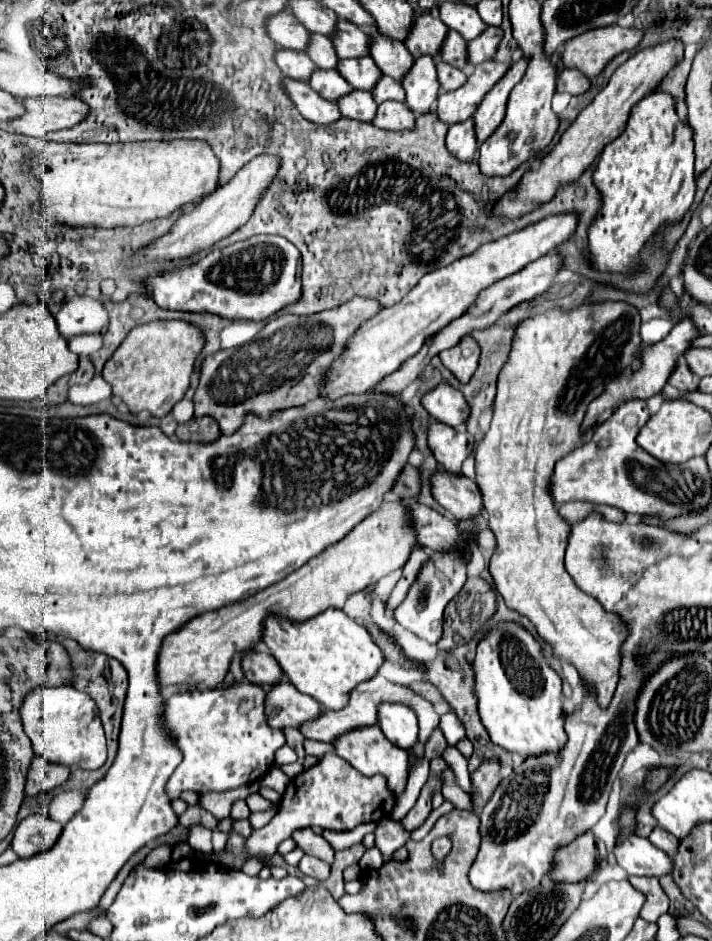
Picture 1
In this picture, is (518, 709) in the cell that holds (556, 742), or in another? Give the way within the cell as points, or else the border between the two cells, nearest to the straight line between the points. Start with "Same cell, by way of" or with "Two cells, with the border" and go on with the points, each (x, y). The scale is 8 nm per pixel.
Same cell, by way of (551, 741), (547, 733)

